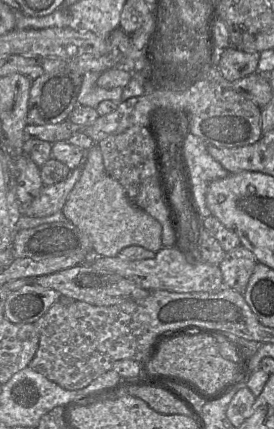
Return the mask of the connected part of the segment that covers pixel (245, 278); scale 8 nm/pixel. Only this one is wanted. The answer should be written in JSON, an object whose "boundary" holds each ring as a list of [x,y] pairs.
{"boundary":[[[242,245],[226,252],[219,264],[226,286],[244,294],[257,263],[254,253]]]}

